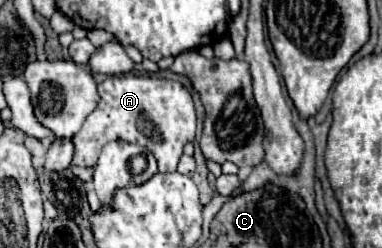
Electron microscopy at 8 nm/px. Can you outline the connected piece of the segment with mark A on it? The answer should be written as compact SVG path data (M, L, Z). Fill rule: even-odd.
M119 75L105 77L97 91L99 103L95 111L85 119L81 131L73 137L73 165L95 167L103 145L121 139L147 147L155 155L159 171L173 173L179 157L183 155L183 147L195 139L197 131L197 113L189 89L175 79L163 79L159 75Z

